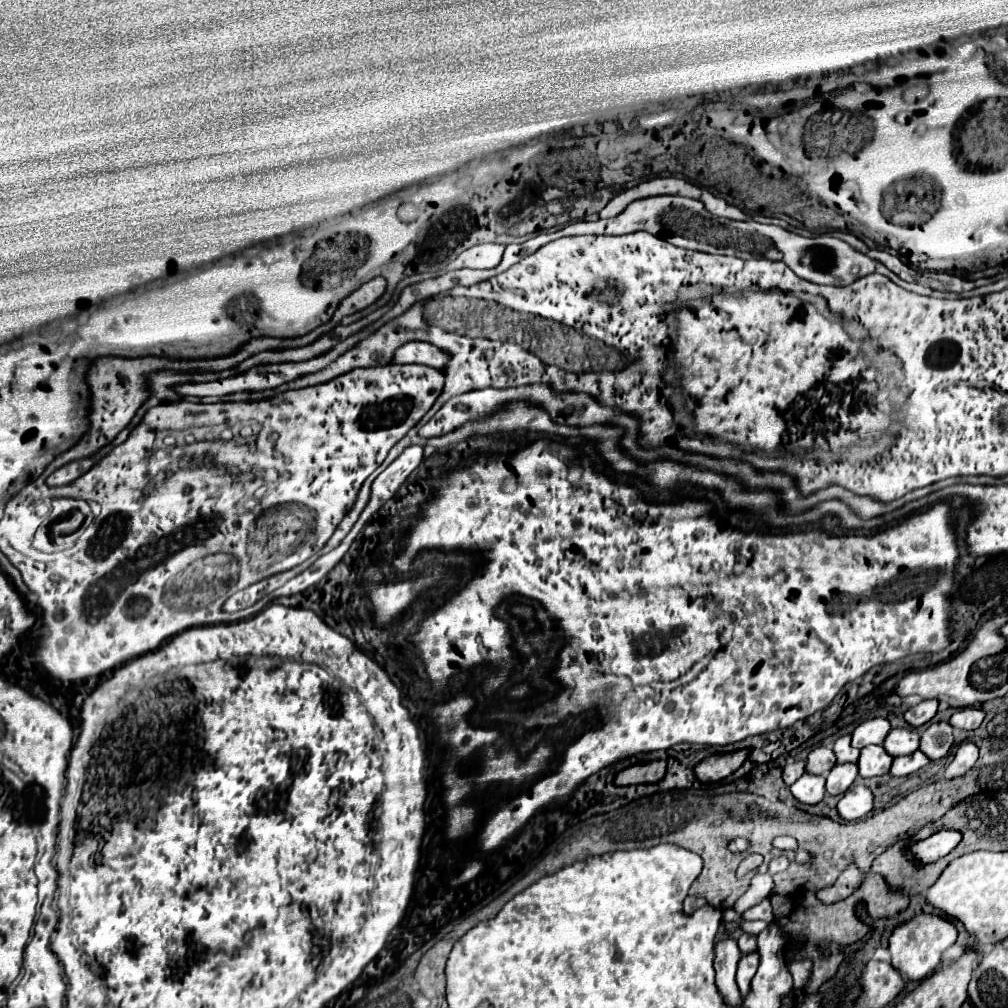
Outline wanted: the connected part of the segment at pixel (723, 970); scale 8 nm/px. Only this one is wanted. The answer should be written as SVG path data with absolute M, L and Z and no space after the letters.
M728 937L716 943L716 961L714 961L716 985L728 1005L740 1005L740 991L734 981L734 973L736 973L736 965L740 957L742 953L736 945L736 939Z

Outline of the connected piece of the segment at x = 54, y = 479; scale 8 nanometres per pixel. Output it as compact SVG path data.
M116 439L114 443L110 443L110 445L108 445L108 447L104 447L102 451L98 451L94 457L80 459L80 461L72 461L72 463L68 463L68 465L60 467L58 471L54 471L54 473L46 479L46 483L48 483L50 487L56 487L56 485L68 485L68 483L76 481L76 479L78 479L78 477L82 477L88 469L92 469L92 465L96 465L96 461L100 461L104 455L108 455L108 453L110 453L118 443L120 443L120 441Z

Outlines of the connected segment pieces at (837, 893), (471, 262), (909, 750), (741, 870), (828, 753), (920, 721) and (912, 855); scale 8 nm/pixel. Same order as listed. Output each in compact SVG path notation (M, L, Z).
M850 864L831 887L816 891L816 897L822 903L835 903L843 900L860 886L863 878L861 871L854 864Z
M482 243L466 249L464 253L458 255L456 261L448 265L448 269L492 269L502 261L506 245L496 245L496 243Z
M892 729L884 741L884 749L892 757L912 755L920 747L920 735L916 729Z
M748 855L742 863L740 863L738 867L738 871L736 871L736 876L741 878L748 873L748 871L752 871L754 867L760 867L760 863L762 863L762 855Z
M816 747L808 753L806 771L812 775L826 775L836 765L836 755L828 747Z
M928 699L928 701L922 701L920 705L908 709L904 713L904 719L910 727L922 727L924 723L928 723L934 715L936 715L936 709L938 709L938 701L936 699Z
M938 831L932 837L914 843L908 851L908 859L916 861L920 865L934 863L934 861L946 857L958 843L960 843L960 833L956 833L956 831Z

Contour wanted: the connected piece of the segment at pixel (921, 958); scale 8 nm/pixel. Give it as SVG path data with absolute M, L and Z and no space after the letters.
M920 913L916 917L912 917L910 921L898 925L892 935L888 937L890 943L890 953L892 953L892 965L906 975L910 981L920 981L926 979L938 965L942 959L942 953L954 945L954 941L958 939L958 929L954 923L942 919L936 913Z

